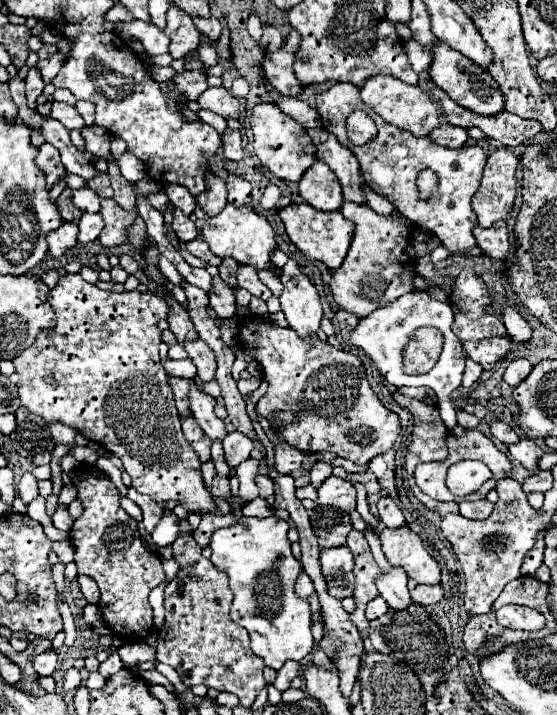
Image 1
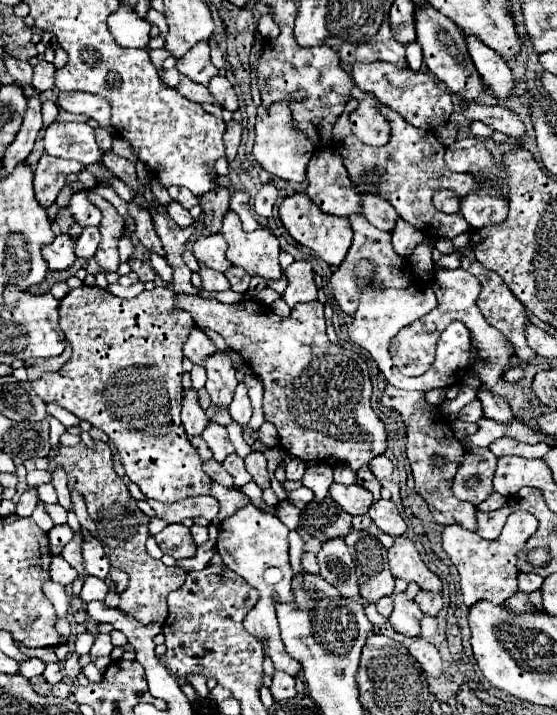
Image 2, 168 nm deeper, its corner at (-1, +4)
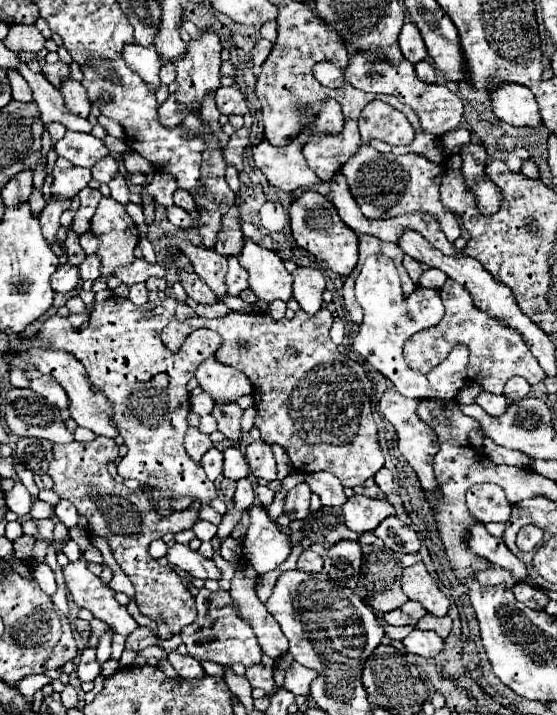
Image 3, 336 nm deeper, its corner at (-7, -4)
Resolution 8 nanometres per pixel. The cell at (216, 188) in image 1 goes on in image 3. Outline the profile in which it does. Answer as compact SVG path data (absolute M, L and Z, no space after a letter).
M232 206L222 216L222 228L218 232L218 240L216 240L214 250L222 256L232 256L232 254L240 254L242 244L244 244L244 234L240 230L238 206Z

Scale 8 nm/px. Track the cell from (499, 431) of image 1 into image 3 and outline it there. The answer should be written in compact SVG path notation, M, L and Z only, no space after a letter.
M482 392L476 398L476 404L482 406L484 412L490 416L502 416L502 412L506 412L506 408L508 408L508 400L504 396L496 396L490 392Z

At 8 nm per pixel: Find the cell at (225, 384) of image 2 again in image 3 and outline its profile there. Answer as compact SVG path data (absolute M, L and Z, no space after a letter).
M236 402L230 404L214 404L212 416L218 422L218 430L232 440L240 440L242 432L240 432L240 418L242 418L242 408Z

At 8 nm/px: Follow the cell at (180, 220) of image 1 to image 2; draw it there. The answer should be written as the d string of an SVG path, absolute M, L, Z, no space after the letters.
M170 202L168 206L168 214L170 214L170 218L178 224L178 226L182 226L182 228L186 228L186 226L190 226L194 220L192 220L192 216L190 216L190 212L186 210L186 208L182 208L178 202Z

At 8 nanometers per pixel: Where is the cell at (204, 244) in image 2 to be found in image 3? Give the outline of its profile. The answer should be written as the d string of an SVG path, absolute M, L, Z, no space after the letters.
M230 256L230 258L228 258L226 286L228 286L228 294L232 294L232 296L238 296L244 288L248 288L246 270L238 264L238 258L236 258L236 256Z

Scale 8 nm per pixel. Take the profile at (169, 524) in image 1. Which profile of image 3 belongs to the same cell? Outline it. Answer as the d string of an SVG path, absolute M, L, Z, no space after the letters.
M172 542L166 552L166 560L170 564L176 564L176 568L186 570L194 578L202 578L202 580L206 580L206 578L218 580L220 578L220 572L214 566L214 562L210 558L204 558L198 550L192 550L188 544Z

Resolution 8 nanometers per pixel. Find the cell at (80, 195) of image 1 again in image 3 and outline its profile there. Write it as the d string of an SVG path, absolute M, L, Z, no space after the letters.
M90 230L80 236L80 244L86 254L94 254L98 250L98 236L94 236Z

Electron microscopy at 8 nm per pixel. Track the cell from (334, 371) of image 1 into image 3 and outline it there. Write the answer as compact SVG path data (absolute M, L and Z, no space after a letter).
M322 308L318 314L310 316L304 310L298 310L294 318L272 320L266 314L240 314L230 312L222 318L202 318L192 316L190 320L172 320L162 330L162 342L176 352L182 340L196 328L210 328L222 336L222 346L216 352L216 358L222 364L234 366L244 372L254 386L254 408L256 408L256 428L262 434L262 440L268 444L280 444L292 466L298 472L332 472L344 486L356 488L362 486L368 478L372 478L384 466L384 454L378 442L378 426L372 416L372 382L362 368L360 362L350 360L340 354L336 344L330 340L328 332L332 326L332 314L328 308Z

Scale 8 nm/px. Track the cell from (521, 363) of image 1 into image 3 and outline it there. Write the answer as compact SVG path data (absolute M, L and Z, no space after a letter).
M510 378L506 382L506 388L504 388L504 396L508 400L520 400L520 398L526 398L530 392L530 384L522 378Z

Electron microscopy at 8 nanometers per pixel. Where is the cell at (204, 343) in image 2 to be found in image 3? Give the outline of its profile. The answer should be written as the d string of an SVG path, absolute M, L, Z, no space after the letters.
M208 356L198 366L196 380L216 402L234 402L242 394L252 394L250 380L246 380L246 376L242 376L236 368L222 364L216 356Z

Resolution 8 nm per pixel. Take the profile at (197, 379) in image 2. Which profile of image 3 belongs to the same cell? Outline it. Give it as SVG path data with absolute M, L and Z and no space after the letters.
M205 391L190 398L190 409L200 416L210 414L214 405L213 398Z

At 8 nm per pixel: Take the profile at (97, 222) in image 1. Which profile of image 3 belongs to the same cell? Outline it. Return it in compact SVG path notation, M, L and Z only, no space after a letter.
M86 256L80 264L80 278L82 280L96 280L100 276L100 260L96 256Z

